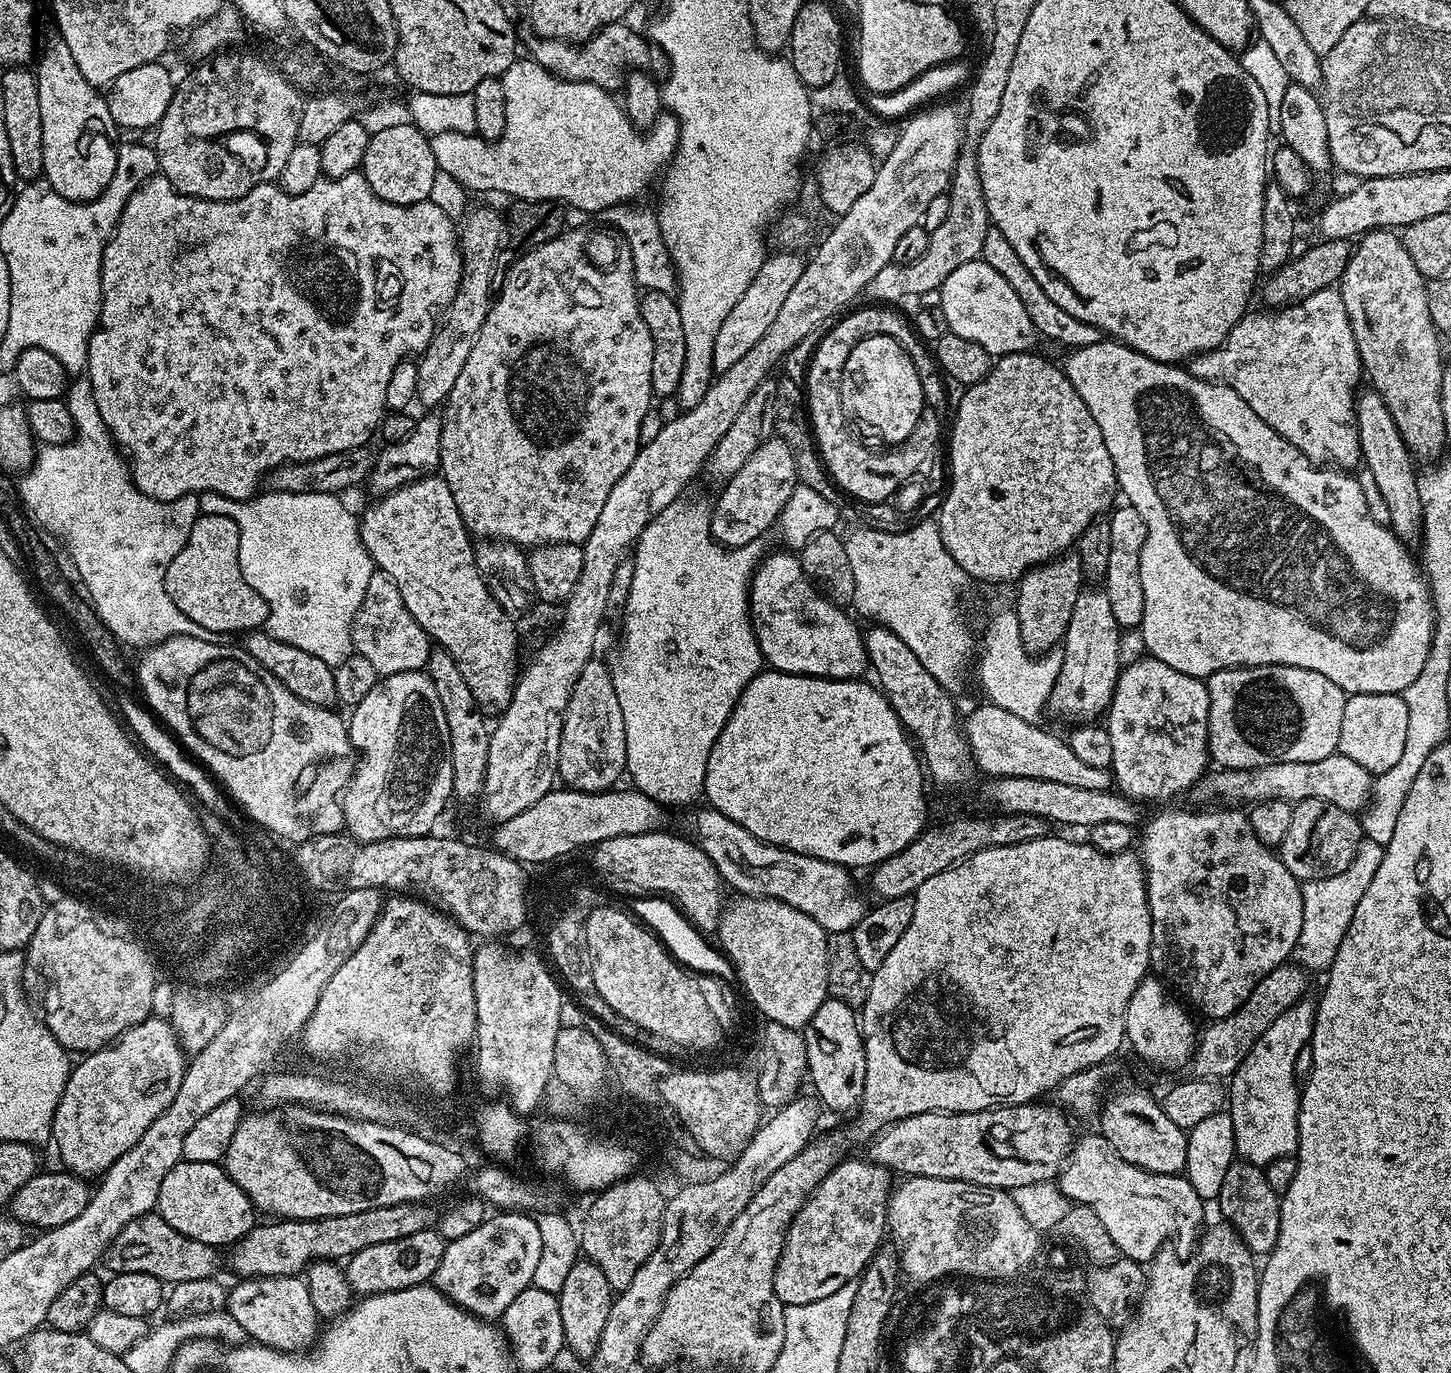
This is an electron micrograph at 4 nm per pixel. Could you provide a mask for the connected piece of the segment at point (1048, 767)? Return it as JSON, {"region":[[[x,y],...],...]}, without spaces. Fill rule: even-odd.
{"region":[[[987,702],[981,703],[981,708],[976,708],[968,716],[964,724],[962,736],[967,741],[967,749],[972,752],[972,758],[977,769],[980,768],[988,775],[988,778],[999,778],[1001,776],[1013,776],[1014,778],[1038,778],[1050,782],[1062,782],[1062,786],[1082,786],[1082,790],[1109,791],[1113,787],[1113,773],[1108,768],[1098,766],[1086,766],[1070,750],[1067,739],[1059,740],[1048,732],[1043,732],[1039,723],[1031,720],[1023,720],[1018,714],[1010,714],[1010,710],[1002,710]]]}

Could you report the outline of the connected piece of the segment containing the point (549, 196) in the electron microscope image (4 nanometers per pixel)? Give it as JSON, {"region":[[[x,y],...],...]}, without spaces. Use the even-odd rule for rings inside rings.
{"region":[[[517,58],[502,77],[504,81],[504,93],[506,94],[506,126],[500,139],[487,141],[479,134],[469,134],[467,132],[441,132],[431,137],[432,149],[436,166],[440,172],[450,174],[462,187],[467,188],[469,193],[476,192],[505,192],[516,200],[554,200],[568,204],[573,204],[576,208],[581,208],[584,212],[600,212],[603,208],[612,208],[615,204],[620,204],[623,200],[632,200],[652,179],[655,181],[661,175],[662,169],[671,160],[676,150],[676,138],[679,135],[675,116],[662,114],[651,128],[643,132],[635,128],[628,121],[628,115],[624,113],[623,107],[619,103],[612,101],[613,97],[604,88],[598,88],[593,84],[583,84],[581,80],[566,80],[544,69],[541,64],[537,64],[531,58]]]}

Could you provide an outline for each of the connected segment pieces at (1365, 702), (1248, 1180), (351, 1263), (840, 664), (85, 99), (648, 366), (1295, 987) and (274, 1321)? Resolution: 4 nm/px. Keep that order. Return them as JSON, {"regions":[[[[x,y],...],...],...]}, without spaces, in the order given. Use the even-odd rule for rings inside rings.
{"regions":[[[[1352,694],[1344,701],[1342,710],[1342,734],[1338,734],[1339,755],[1350,758],[1368,772],[1379,774],[1390,770],[1402,758],[1402,750],[1406,747],[1406,726],[1410,723],[1410,714],[1403,695],[1390,694]]],[[[1239,1158],[1233,1160],[1230,1170],[1226,1170],[1226,1179],[1222,1181],[1219,1204],[1220,1212],[1225,1216],[1221,1217],[1237,1232],[1240,1241],[1252,1251],[1253,1257],[1267,1257],[1276,1241],[1280,1196],[1274,1190],[1270,1190],[1270,1182],[1266,1182],[1263,1167]]],[[[429,1230],[410,1234],[408,1238],[382,1242],[379,1247],[366,1246],[364,1250],[358,1250],[347,1257],[348,1284],[353,1293],[366,1297],[377,1296],[383,1292],[397,1292],[431,1281],[434,1270],[438,1270],[438,1262],[442,1262],[445,1243],[445,1237],[440,1237],[436,1230]]],[[[776,552],[773,556],[765,555],[761,559],[757,569],[752,574],[752,582],[750,585],[750,612],[756,615],[755,623],[758,625],[756,628],[756,640],[760,644],[760,655],[766,661],[769,669],[778,672],[789,672],[790,674],[798,674],[799,676],[823,676],[829,680],[851,680],[853,678],[863,677],[866,669],[869,667],[868,652],[864,648],[864,637],[861,629],[856,629],[856,624],[847,616],[843,607],[837,607],[827,597],[821,594],[814,587],[813,583],[801,571],[799,559],[795,555],[788,552]]],[[[58,34],[44,44],[44,53],[34,60],[38,86],[38,110],[42,114],[43,179],[67,200],[98,198],[114,176],[118,140],[112,137],[114,125],[108,101],[78,70],[70,46]]],[[[584,228],[581,232],[564,232],[552,237],[552,239],[529,247],[527,251],[520,254],[520,257],[508,268],[508,273],[504,276],[504,285],[499,285],[498,295],[491,301],[486,322],[482,322],[482,330],[474,342],[474,350],[470,350],[470,358],[466,358],[466,366],[458,374],[458,382],[454,382],[454,390],[450,390],[447,400],[442,405],[442,419],[444,429],[442,430],[442,450],[440,451],[439,475],[450,486],[454,494],[454,502],[458,506],[460,516],[464,519],[464,526],[469,533],[480,535],[480,538],[495,538],[500,542],[507,542],[509,545],[525,546],[551,546],[553,544],[579,544],[583,545],[585,540],[590,538],[590,530],[594,530],[594,522],[598,522],[598,514],[602,514],[602,506],[606,506],[606,498],[610,498],[610,490],[630,470],[630,462],[634,462],[636,455],[640,453],[642,439],[640,431],[644,428],[644,419],[648,416],[648,407],[654,403],[652,395],[652,363],[654,362],[654,338],[646,326],[646,322],[640,313],[640,296],[638,295],[638,285],[634,274],[634,262],[632,261],[632,251],[629,250],[627,243],[623,239],[611,236],[608,232],[599,232],[596,228]]],[[[1285,962],[1270,974],[1266,974],[1266,978],[1262,978],[1262,982],[1258,982],[1258,986],[1254,986],[1250,998],[1246,998],[1246,1002],[1242,1002],[1242,1006],[1238,1006],[1238,1010],[1234,1010],[1234,1014],[1221,1020],[1211,1021],[1207,1025],[1209,1028],[1205,1032],[1203,1029],[1199,1033],[1190,1061],[1193,1077],[1231,1077],[1237,1066],[1246,1058],[1246,1054],[1250,1054],[1254,1042],[1258,1042],[1258,1038],[1262,1038],[1262,1034],[1266,1034],[1266,1030],[1274,1022],[1274,1018],[1281,1016],[1285,1010],[1294,1006],[1307,993],[1304,991],[1308,988],[1309,973],[1303,967],[1296,964],[1295,966],[1292,965],[1292,962]]],[[[299,1275],[253,1276],[236,1283],[240,1284],[227,1293],[226,1311],[255,1343],[280,1352],[308,1350],[315,1345],[322,1319],[310,1300],[310,1290]]]]}

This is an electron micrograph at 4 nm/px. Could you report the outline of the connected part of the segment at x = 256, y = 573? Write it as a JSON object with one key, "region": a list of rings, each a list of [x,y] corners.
{"region":[[[265,491],[265,496],[257,495],[250,500],[236,502],[231,505],[230,515],[238,526],[238,562],[246,582],[262,598],[268,607],[268,619],[266,631],[278,642],[286,642],[290,646],[298,646],[298,650],[306,650],[306,654],[314,654],[314,658],[322,658],[322,662],[330,665],[338,665],[346,662],[346,658],[353,655],[352,647],[352,623],[356,617],[358,606],[362,606],[362,598],[366,594],[366,586],[370,586],[370,578],[374,571],[372,558],[369,556],[364,545],[360,542],[360,525],[357,517],[348,513],[348,508],[343,504],[339,495],[330,492],[273,492]]]}

